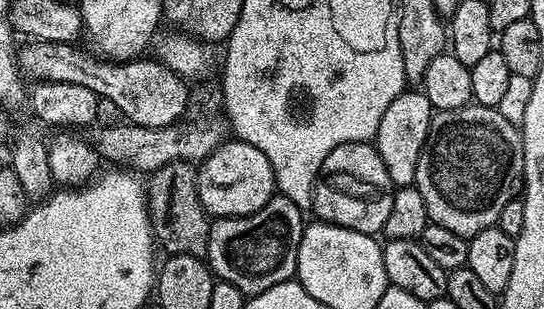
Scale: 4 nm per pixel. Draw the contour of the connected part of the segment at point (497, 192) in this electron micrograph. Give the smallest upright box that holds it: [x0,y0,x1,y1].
[414,104,525,240]

